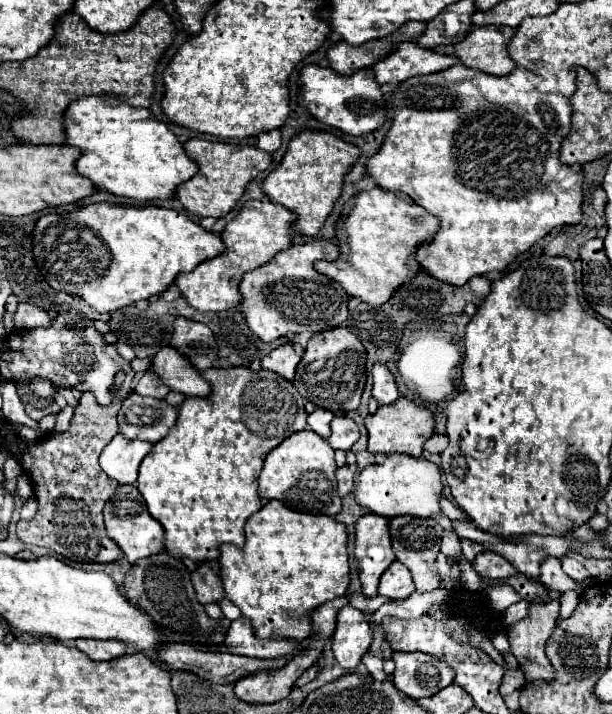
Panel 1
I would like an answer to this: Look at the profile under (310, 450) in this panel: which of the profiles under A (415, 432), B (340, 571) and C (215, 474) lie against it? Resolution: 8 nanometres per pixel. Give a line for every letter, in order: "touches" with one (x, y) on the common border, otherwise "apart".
A: apart
B: touches (298, 510)
C: touches (265, 459)

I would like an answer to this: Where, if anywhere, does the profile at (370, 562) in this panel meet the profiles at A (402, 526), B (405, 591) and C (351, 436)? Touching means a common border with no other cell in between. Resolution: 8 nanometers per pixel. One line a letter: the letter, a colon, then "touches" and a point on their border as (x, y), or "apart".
A: touches (391, 539)
B: touches (381, 575)
C: apart

